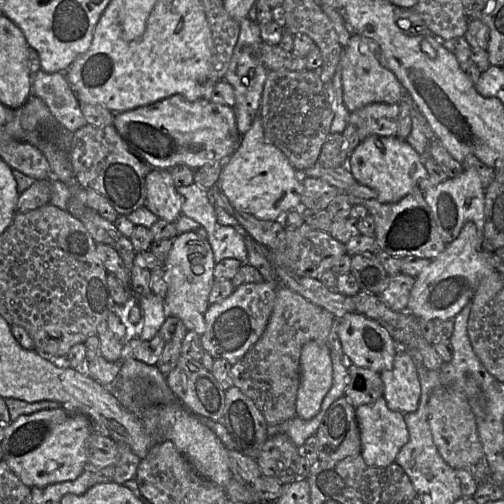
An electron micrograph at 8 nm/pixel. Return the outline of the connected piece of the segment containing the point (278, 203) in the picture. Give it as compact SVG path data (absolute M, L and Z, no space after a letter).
M259 110L251 128L227 159L219 176L218 189L237 210L259 220L280 220L288 212L301 209L301 176L284 153L266 139Z

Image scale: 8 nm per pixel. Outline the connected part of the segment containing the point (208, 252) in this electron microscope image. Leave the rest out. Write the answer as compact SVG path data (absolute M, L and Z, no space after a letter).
M186 232L176 236L165 261L165 279L168 284L165 304L169 315L179 318L188 331L201 336L205 332L205 315L210 306L209 294L215 282L213 251L206 239L197 233Z

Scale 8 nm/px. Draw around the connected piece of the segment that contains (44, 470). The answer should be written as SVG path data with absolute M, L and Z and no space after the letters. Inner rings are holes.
M64 407L21 415L6 430L2 442L3 460L29 487L41 488L75 480L87 467L87 443L92 432L88 416Z

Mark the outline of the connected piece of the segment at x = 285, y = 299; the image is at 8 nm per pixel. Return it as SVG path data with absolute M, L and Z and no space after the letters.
M278 286L275 295L272 313L262 336L231 366L234 386L254 402L268 425L278 425L297 416L302 348L309 341L327 343L337 321L333 314L286 287Z

